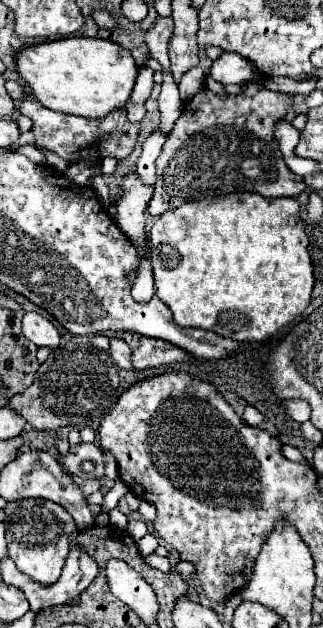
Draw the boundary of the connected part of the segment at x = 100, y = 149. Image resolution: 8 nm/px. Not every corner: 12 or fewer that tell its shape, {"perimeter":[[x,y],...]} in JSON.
{"perimeter":[[18,102],[36,146],[70,164],[126,160],[140,124],[126,108],[76,118]]}

